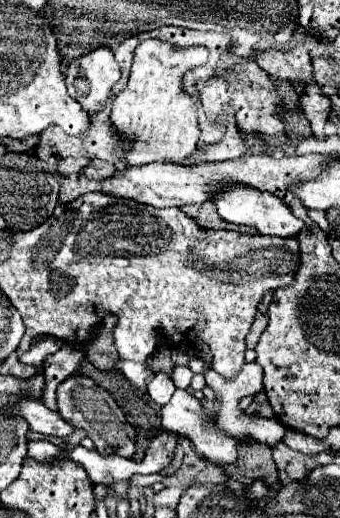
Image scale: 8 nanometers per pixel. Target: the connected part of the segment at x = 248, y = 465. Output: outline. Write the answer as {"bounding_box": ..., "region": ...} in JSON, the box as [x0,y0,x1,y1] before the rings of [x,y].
{"bounding_box":[222,445,278,487],"region":[[[240,445],[238,461],[234,465],[222,465],[222,467],[230,471],[232,479],[244,483],[244,487],[248,487],[248,483],[252,483],[254,479],[264,481],[268,487],[278,483],[278,471],[272,459],[272,449],[268,449],[266,445],[260,447],[260,455],[254,451],[254,447]]]}

